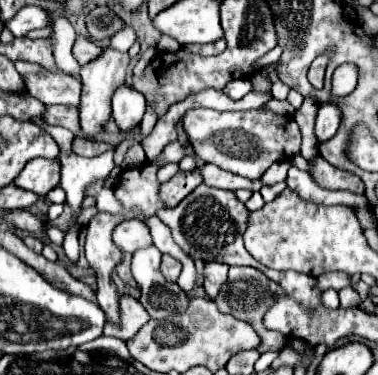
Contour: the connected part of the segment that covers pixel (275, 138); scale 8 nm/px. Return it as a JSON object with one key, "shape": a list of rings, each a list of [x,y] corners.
{"shape":[[[192,109],[182,119],[184,129],[188,133],[188,139],[196,151],[196,155],[206,163],[216,163],[220,169],[226,169],[230,173],[248,177],[248,179],[260,179],[262,173],[274,163],[274,161],[288,161],[300,151],[300,129],[296,121],[290,115],[274,115],[262,109],[252,111],[214,111],[214,109]]]}

